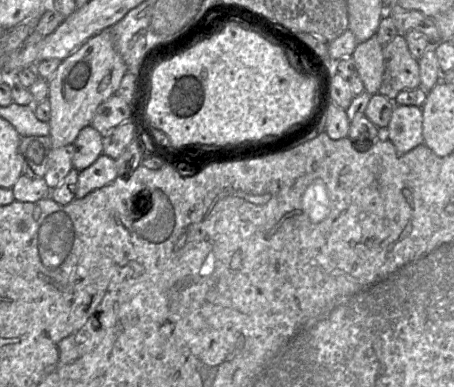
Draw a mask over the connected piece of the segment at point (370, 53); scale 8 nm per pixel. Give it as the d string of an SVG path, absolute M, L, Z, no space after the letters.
M376 35L355 48L352 59L356 73L364 84L364 91L376 94L379 91L384 74L383 46L378 42Z

